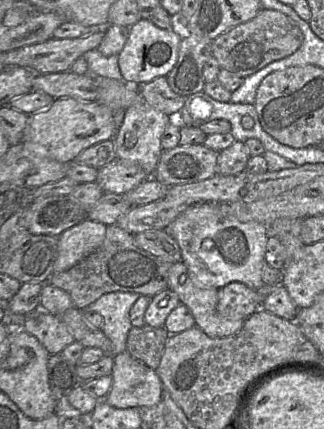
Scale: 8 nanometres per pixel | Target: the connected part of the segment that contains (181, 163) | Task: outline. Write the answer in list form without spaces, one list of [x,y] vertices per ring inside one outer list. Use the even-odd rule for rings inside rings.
[[[203,144],[163,150],[153,177],[166,187],[206,180],[216,174],[218,155]]]

